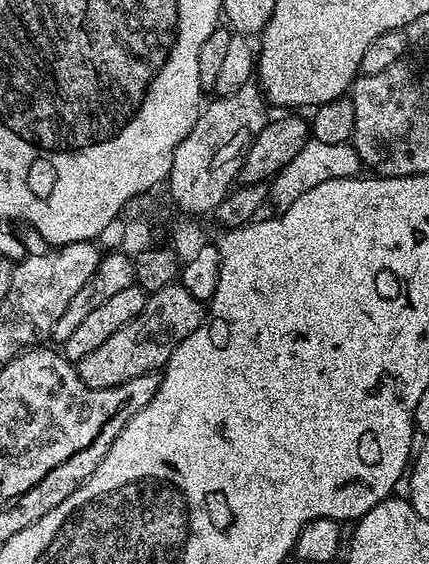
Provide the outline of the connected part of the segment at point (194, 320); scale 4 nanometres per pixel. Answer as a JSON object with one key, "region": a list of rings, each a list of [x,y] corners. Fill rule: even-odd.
{"region":[[[180,283],[168,284],[147,296],[144,311],[140,311],[132,323],[120,327],[120,331],[96,347],[96,351],[76,362],[80,379],[87,389],[111,389],[145,373],[158,373],[168,363],[172,351],[176,351],[178,344],[188,339],[188,335],[195,333],[203,320],[203,302],[188,295]]]}

